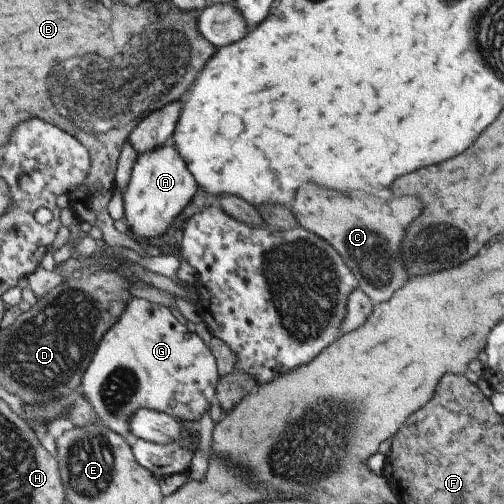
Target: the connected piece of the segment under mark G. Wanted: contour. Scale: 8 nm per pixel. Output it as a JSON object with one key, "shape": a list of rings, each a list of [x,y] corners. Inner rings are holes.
{"shape":[[[132,297],[126,304],[120,320],[102,337],[92,362],[82,377],[82,388],[84,396],[90,400],[102,424],[106,424],[112,432],[128,440],[132,430],[130,418],[138,410],[155,410],[188,422],[202,420],[204,412],[216,403],[221,373],[210,347],[206,346],[197,333],[190,332],[182,325],[169,308],[146,299]]]}

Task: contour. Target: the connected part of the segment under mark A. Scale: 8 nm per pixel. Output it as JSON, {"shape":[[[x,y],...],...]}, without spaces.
{"shape":[[[169,141],[152,152],[140,154],[133,164],[130,181],[123,194],[124,218],[129,231],[137,239],[164,234],[190,204],[197,186],[184,158]]]}

